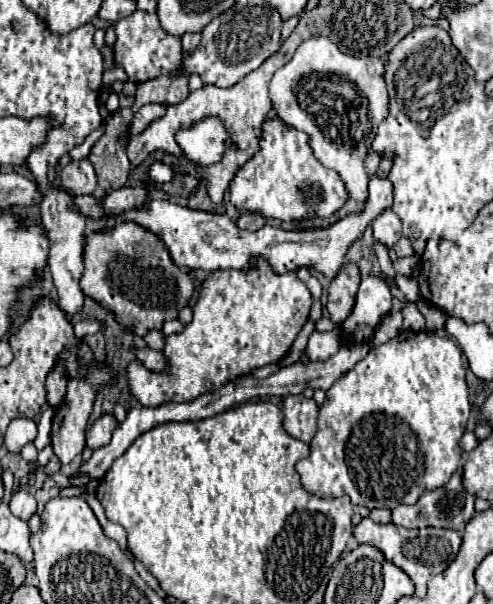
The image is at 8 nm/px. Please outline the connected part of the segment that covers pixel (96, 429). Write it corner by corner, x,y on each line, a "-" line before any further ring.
102,415
102,417
88,429
88,433
86,433
86,445
88,445
90,449
100,449
102,445
106,445
106,443
110,441
112,431
114,431
116,425
118,425
116,417
112,417
112,415

